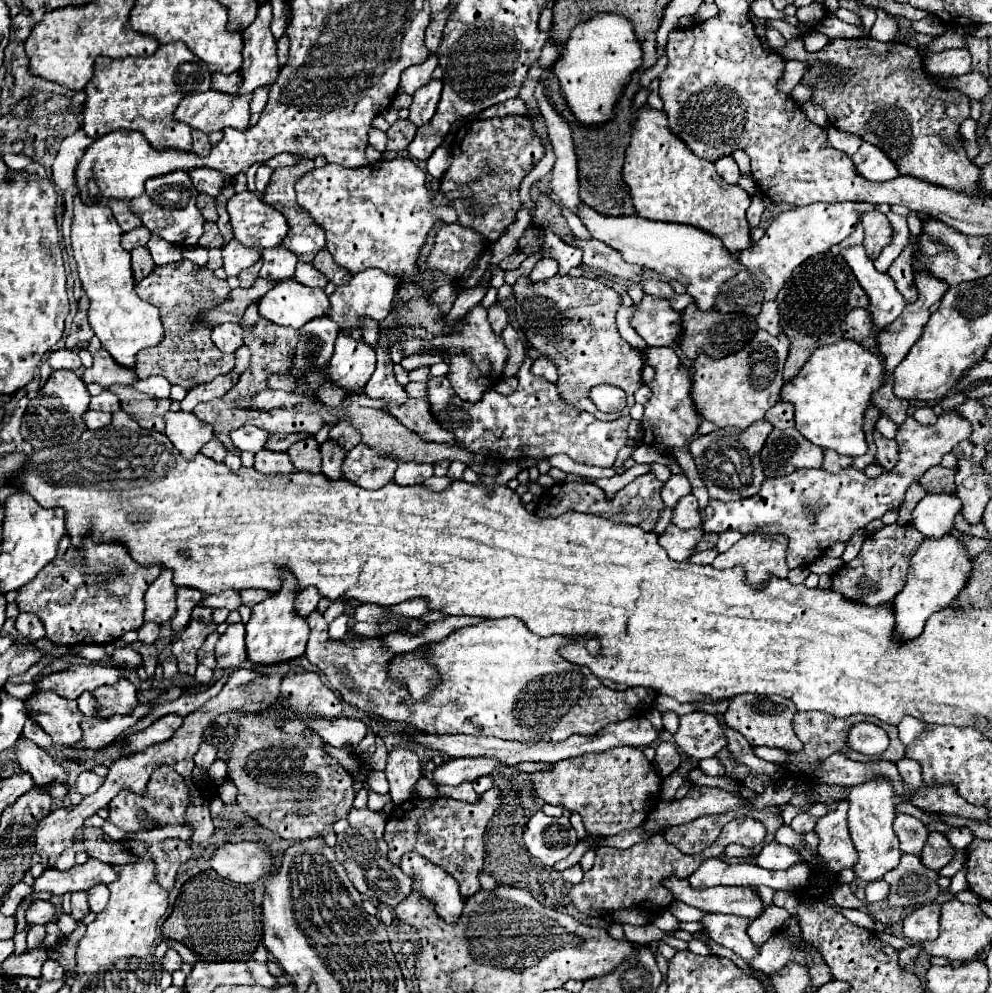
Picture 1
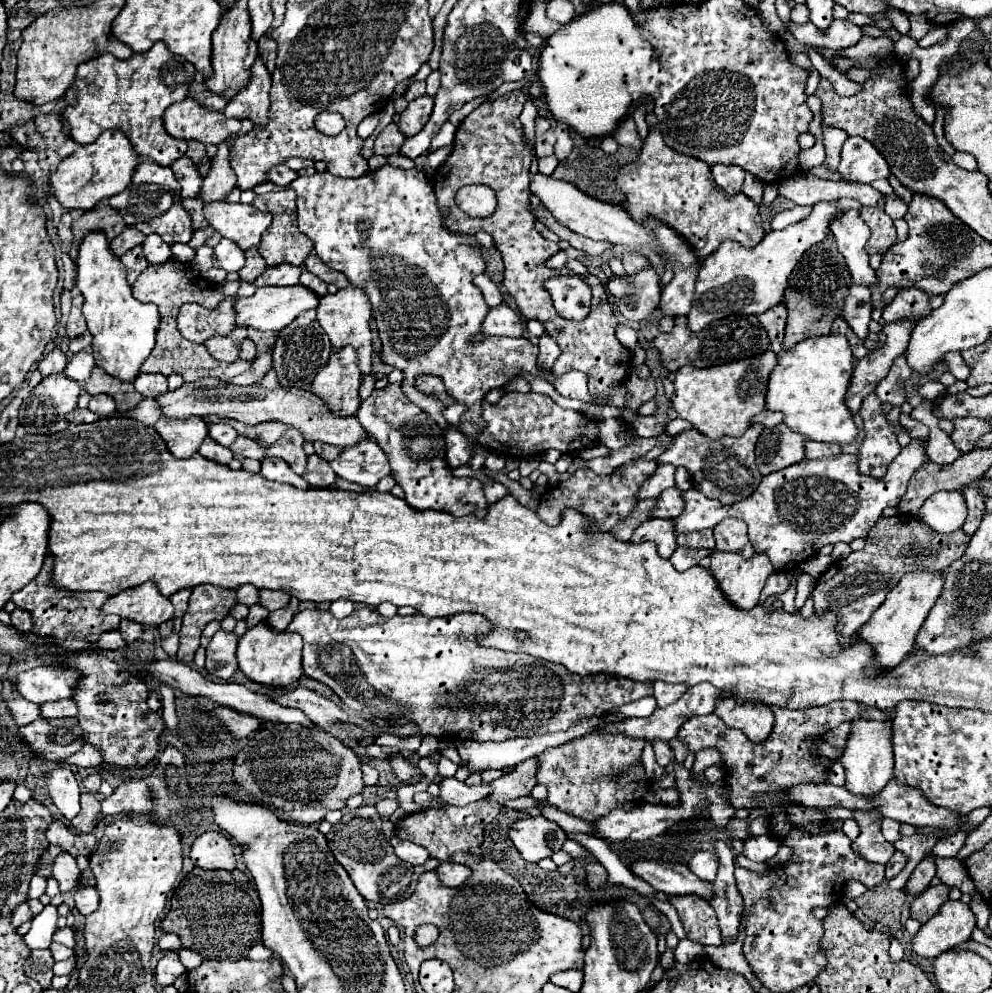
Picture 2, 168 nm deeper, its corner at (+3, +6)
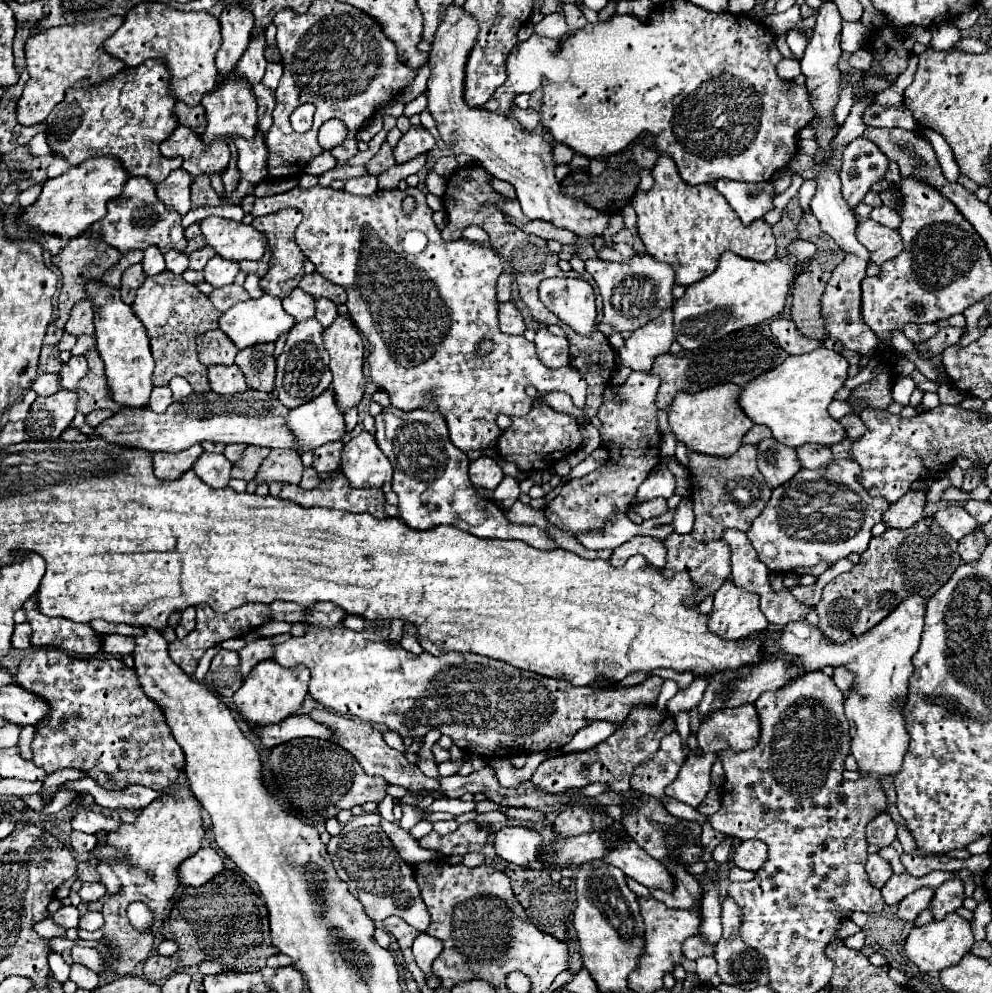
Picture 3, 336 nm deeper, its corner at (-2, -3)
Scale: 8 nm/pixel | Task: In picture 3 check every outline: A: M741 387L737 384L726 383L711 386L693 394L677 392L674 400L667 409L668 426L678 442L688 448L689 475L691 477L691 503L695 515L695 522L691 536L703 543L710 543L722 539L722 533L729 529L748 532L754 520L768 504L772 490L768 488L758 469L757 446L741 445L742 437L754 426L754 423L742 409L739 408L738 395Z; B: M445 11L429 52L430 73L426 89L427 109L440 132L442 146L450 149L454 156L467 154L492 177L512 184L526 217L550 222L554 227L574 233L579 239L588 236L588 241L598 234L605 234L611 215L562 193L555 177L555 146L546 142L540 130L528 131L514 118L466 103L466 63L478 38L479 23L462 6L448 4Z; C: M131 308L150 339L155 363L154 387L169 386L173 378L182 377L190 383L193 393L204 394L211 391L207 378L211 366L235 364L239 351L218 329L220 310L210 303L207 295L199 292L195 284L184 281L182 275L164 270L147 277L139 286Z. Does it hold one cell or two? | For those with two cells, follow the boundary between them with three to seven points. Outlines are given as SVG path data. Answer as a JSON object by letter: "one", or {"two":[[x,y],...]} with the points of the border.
{"A":{"two":[[740,444],[732,455],[726,457],[688,451]]},"B":"one","C":{"two":[[217,329],[209,329],[195,339],[197,357],[207,369]]}}

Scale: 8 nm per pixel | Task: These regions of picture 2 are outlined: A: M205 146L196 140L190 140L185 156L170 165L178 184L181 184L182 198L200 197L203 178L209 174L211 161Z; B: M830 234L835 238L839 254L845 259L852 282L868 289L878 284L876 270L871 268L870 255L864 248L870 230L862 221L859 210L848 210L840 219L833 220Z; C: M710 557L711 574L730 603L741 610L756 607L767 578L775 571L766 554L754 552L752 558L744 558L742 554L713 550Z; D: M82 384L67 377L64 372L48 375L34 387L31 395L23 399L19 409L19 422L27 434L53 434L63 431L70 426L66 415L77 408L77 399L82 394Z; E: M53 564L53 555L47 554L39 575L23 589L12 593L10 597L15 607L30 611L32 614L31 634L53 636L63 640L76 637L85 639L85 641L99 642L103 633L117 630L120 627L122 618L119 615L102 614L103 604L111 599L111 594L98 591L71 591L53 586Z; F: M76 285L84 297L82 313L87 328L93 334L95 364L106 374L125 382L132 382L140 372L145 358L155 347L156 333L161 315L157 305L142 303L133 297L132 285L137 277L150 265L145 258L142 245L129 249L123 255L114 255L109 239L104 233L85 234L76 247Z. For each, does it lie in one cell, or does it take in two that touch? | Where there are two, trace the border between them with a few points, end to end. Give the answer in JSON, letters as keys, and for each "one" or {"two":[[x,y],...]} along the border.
{"A":{"two":[[185,156],[195,164],[204,177]]},"B":"one","C":"one","D":"one","E":"one","F":{"two":[[120,256],[119,258],[125,269],[125,278],[131,286]]}}

